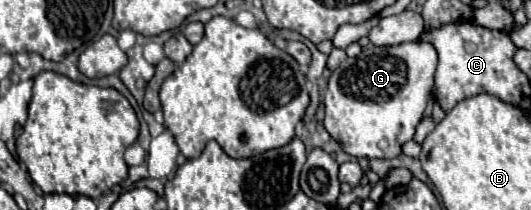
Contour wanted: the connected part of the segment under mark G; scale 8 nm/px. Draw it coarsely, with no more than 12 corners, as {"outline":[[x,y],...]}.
{"outline":[[364,47],[324,95],[326,131],[354,157],[414,137],[438,55]]}

